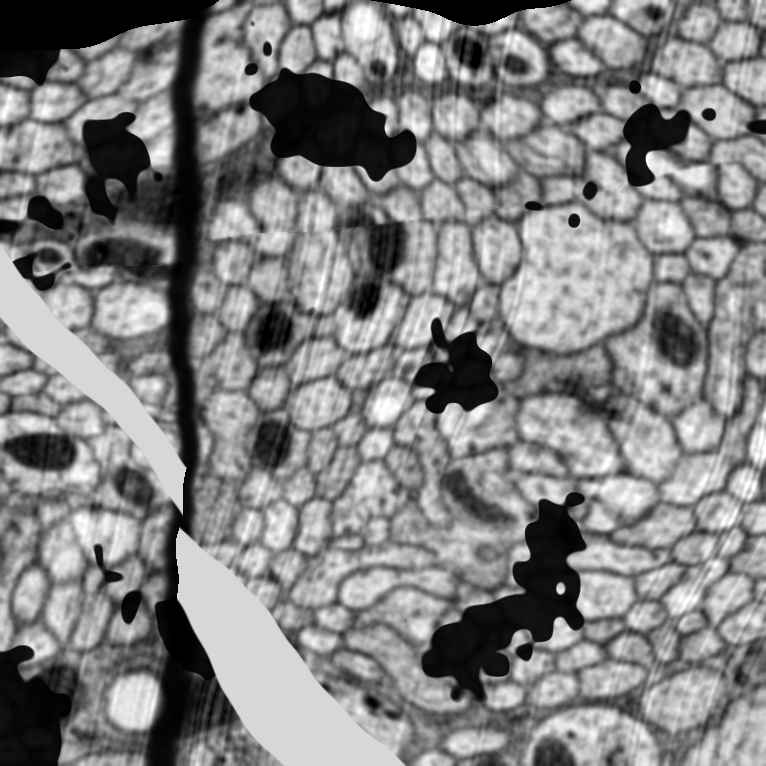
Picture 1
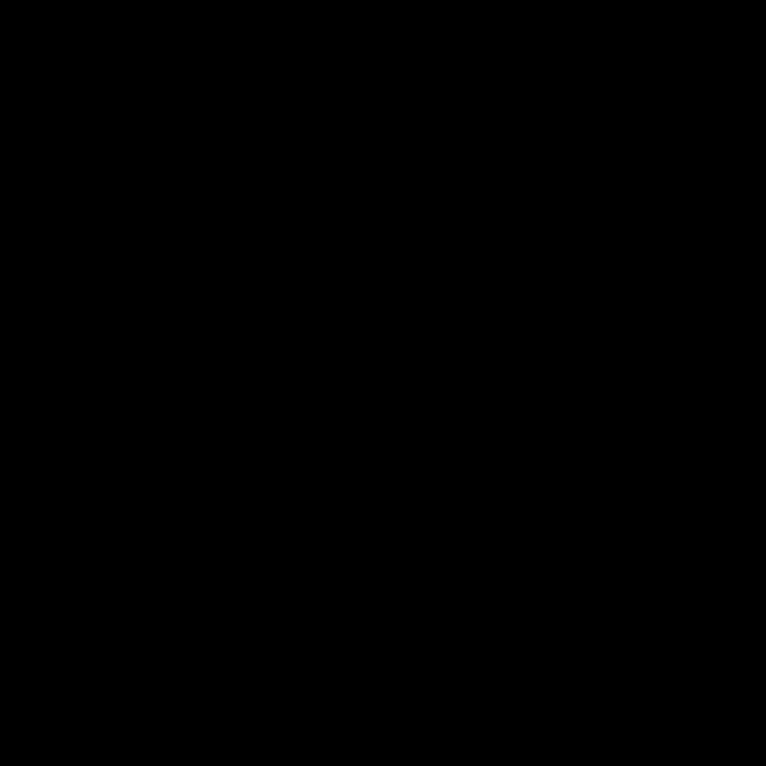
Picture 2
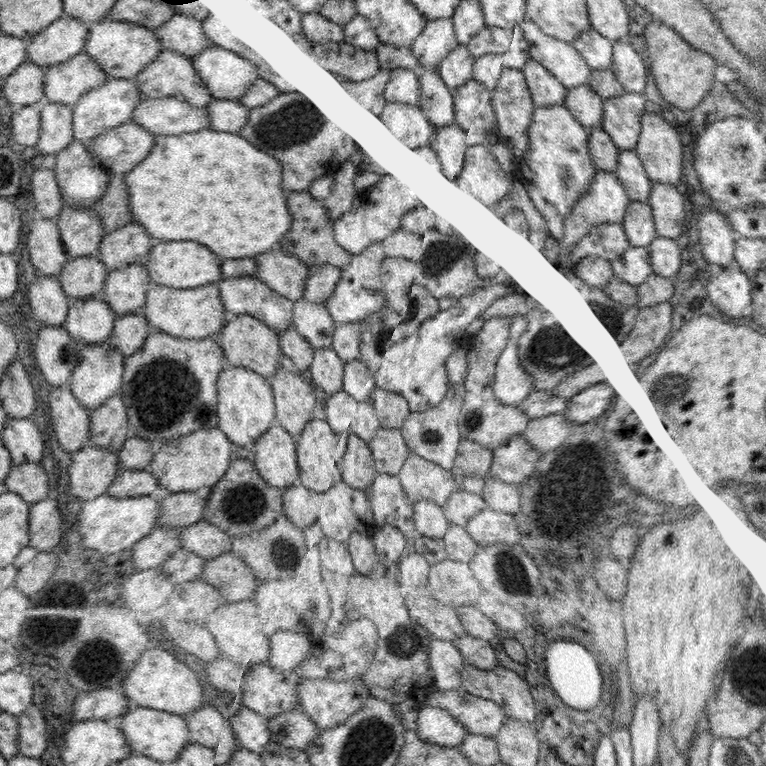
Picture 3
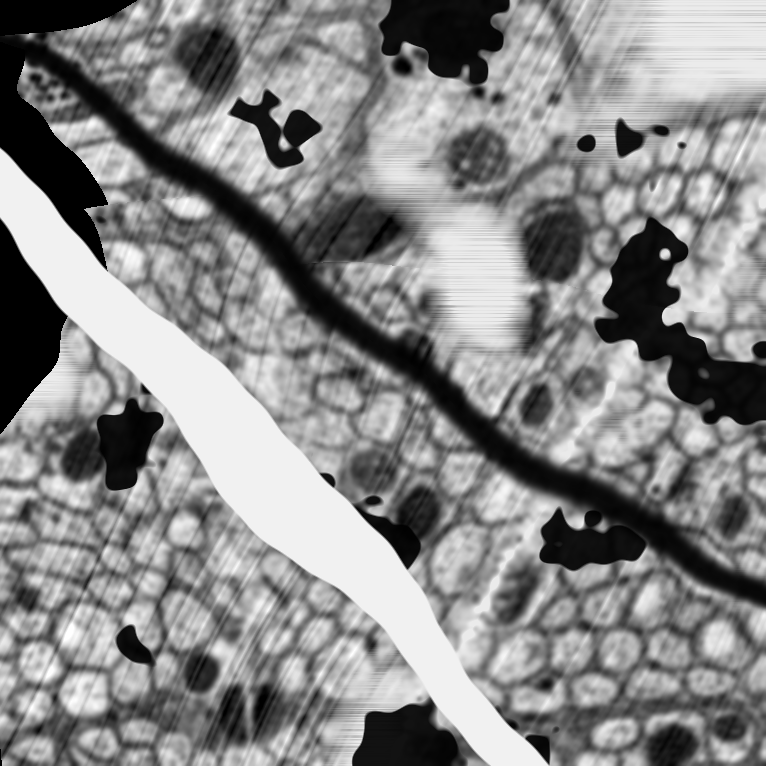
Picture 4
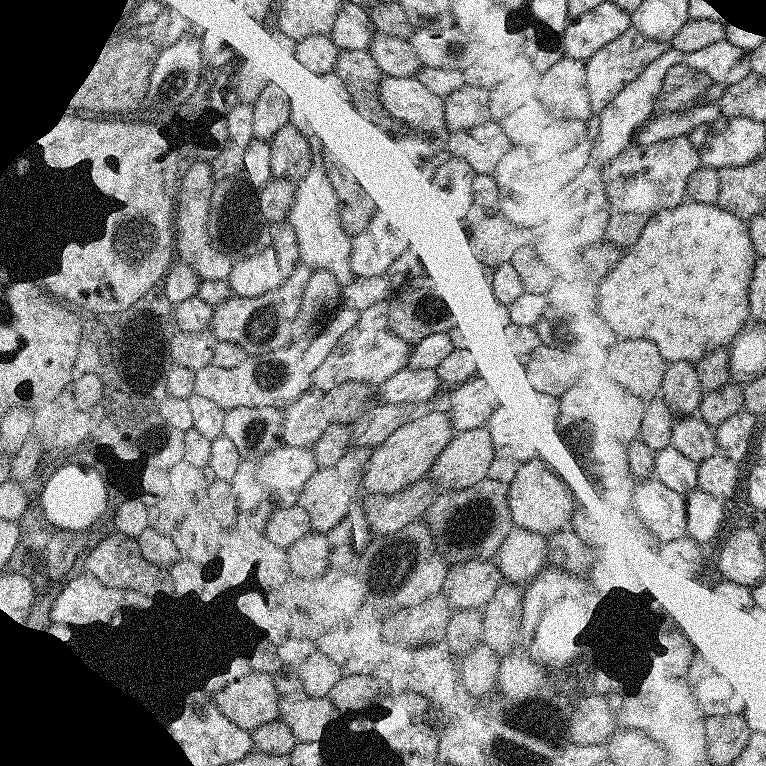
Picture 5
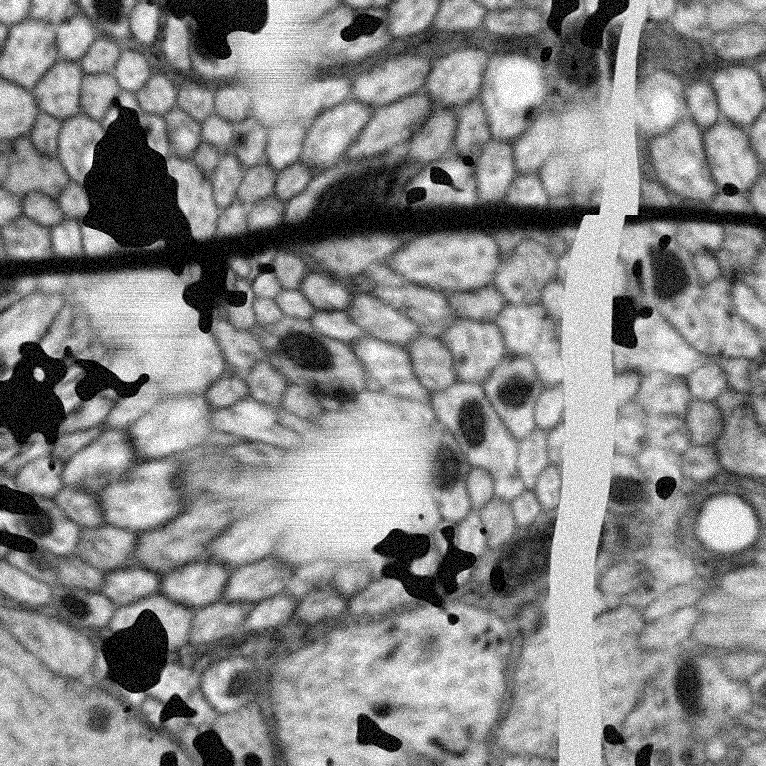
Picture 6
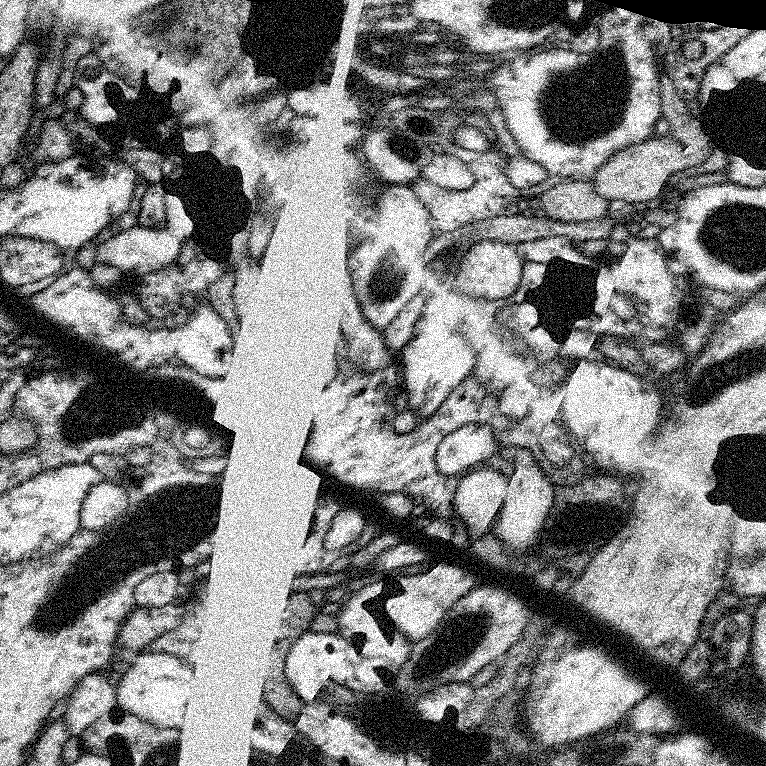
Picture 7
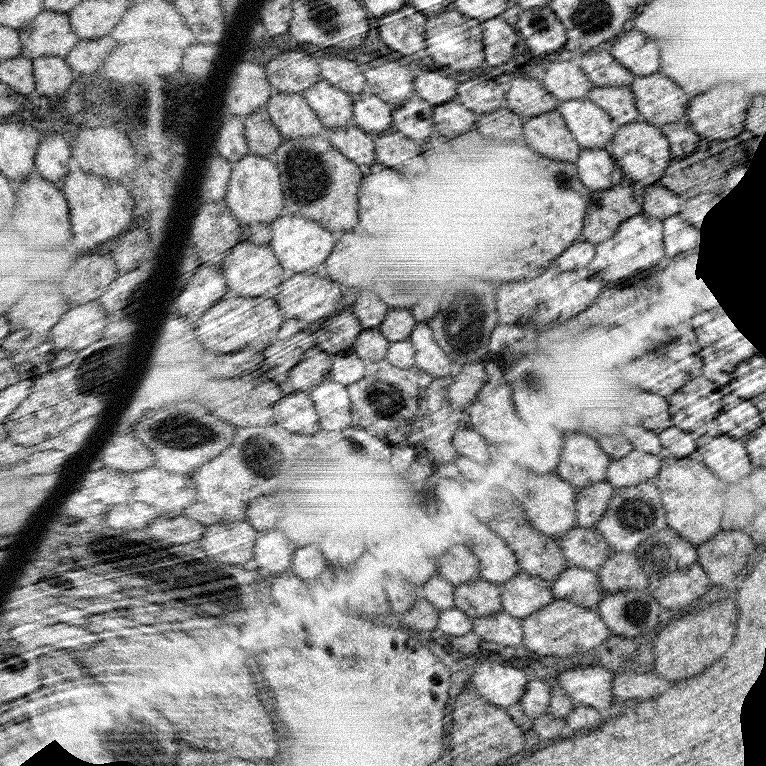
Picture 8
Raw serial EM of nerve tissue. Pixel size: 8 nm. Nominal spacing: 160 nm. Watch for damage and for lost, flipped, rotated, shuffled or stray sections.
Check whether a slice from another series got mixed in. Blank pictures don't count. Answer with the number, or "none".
7

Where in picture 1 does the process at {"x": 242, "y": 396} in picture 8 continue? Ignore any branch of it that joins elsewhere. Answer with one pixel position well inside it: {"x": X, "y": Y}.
{"x": 301, "y": 488}

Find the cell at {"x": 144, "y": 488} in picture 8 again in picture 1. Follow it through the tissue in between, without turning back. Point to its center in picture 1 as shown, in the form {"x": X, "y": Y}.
{"x": 256, "y": 561}

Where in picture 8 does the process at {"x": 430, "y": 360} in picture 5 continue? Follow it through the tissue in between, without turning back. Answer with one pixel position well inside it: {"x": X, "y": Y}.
{"x": 348, "y": 368}

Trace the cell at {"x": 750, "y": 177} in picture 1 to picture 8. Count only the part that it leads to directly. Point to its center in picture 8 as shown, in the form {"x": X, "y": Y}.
{"x": 644, "y": 152}

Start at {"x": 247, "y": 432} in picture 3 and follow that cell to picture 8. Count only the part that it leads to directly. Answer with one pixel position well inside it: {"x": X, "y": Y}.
{"x": 303, "y": 244}

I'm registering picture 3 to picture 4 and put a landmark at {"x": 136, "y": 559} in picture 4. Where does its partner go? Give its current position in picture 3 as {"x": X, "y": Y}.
{"x": 244, "y": 706}

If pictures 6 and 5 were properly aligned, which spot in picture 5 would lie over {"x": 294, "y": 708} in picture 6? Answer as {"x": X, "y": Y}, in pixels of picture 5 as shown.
{"x": 134, "y": 125}

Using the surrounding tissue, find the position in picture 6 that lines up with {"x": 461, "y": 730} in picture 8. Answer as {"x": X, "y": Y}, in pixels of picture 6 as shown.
{"x": 242, "y": 733}

